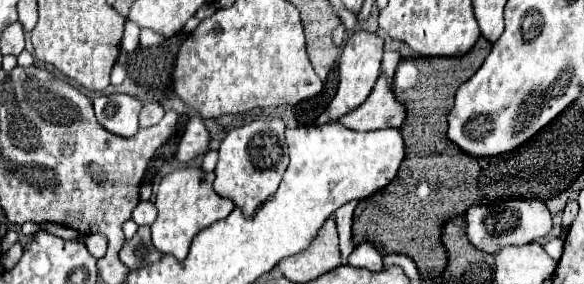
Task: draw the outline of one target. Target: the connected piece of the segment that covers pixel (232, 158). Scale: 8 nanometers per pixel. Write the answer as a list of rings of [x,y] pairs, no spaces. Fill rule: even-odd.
[[[252,121],[244,127],[232,129],[220,143],[220,159],[216,165],[214,191],[220,197],[232,199],[244,217],[250,217],[260,203],[264,203],[278,189],[288,167],[288,151],[284,141],[284,121]]]

